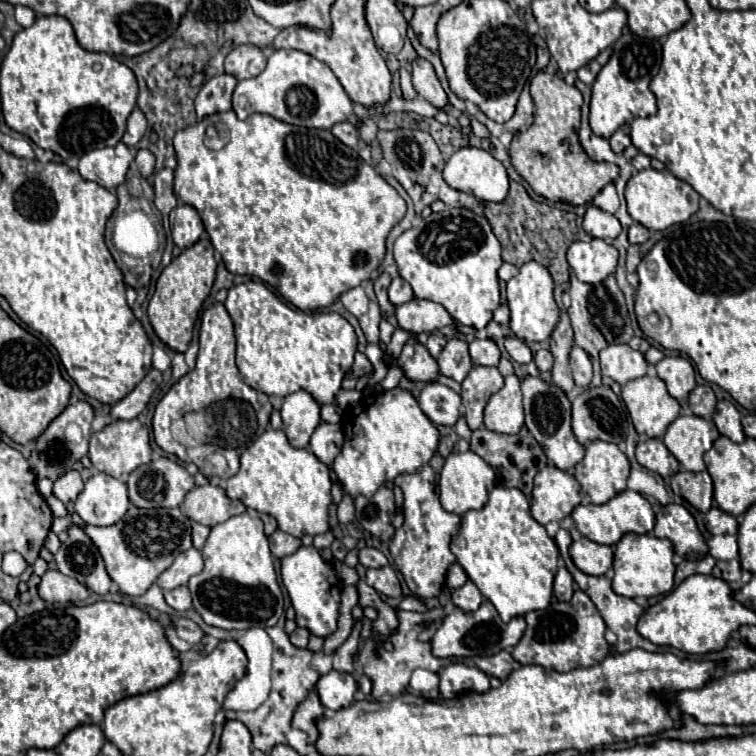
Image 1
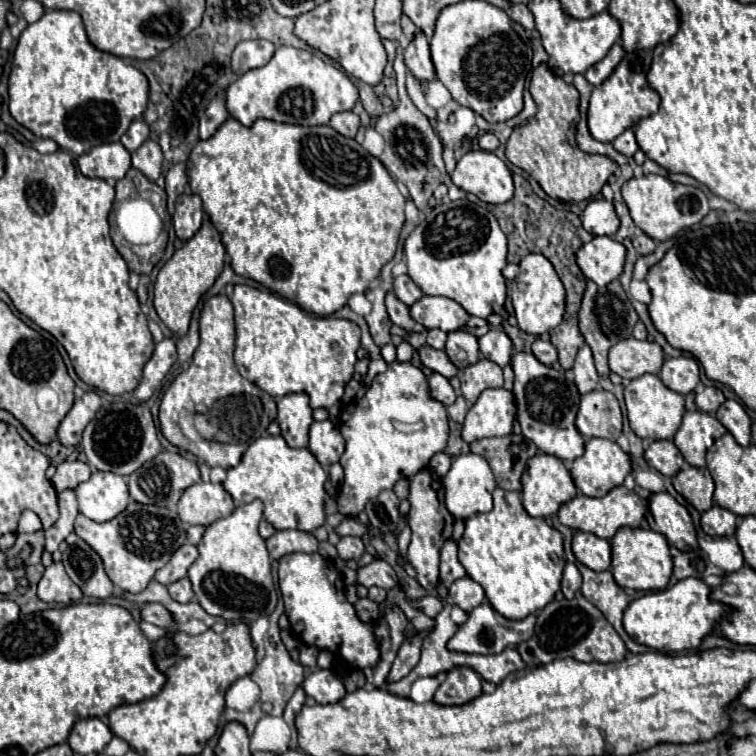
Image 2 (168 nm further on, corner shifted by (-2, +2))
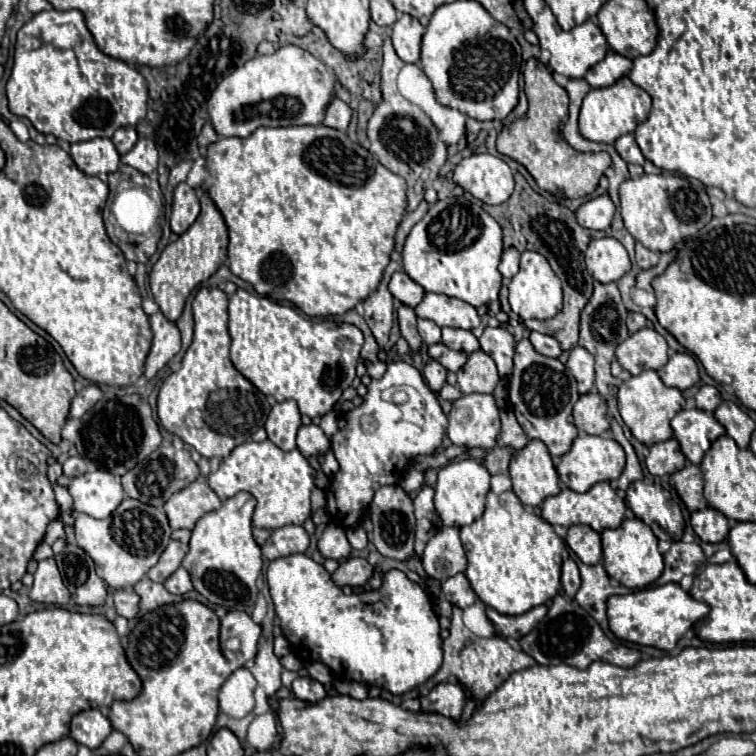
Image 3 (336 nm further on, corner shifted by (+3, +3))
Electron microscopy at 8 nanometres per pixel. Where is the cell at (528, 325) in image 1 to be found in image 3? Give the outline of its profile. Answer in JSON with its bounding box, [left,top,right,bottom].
[508,251,562,321]

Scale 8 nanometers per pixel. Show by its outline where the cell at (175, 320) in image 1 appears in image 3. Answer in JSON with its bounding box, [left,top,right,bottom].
[150,193,228,323]

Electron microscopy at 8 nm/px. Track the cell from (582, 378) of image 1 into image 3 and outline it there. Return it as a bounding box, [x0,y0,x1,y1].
[566,347,594,393]

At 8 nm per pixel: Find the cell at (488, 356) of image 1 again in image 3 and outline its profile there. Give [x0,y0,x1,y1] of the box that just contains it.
[478,327,514,379]

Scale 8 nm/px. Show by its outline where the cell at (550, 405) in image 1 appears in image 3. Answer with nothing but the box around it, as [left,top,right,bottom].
[508,339,580,457]

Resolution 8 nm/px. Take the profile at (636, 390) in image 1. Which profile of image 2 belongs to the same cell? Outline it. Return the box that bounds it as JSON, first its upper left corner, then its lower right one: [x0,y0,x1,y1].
[625,374,685,440]

